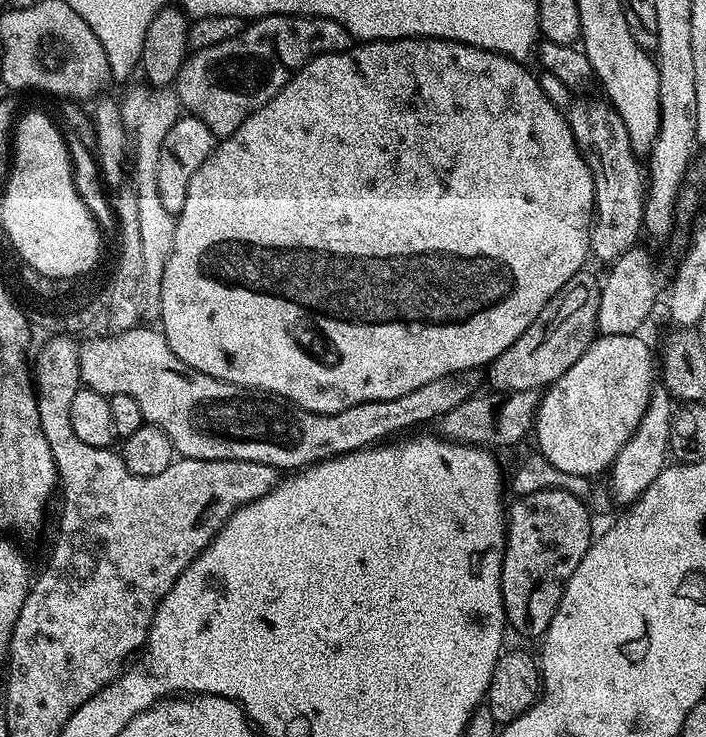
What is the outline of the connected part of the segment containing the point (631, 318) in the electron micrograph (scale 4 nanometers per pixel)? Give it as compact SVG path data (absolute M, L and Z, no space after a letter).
M643 246L631 248L626 254L611 261L608 277L603 277L598 302L598 322L596 327L602 336L631 336L639 333L644 319L652 312L656 299L661 299L660 272L652 261L652 256Z

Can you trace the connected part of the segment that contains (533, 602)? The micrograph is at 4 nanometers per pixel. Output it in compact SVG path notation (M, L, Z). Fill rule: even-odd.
M547 488L546 490L538 490L537 492L531 492L530 494L519 497L515 502L517 504L514 505L513 508L511 505L506 512L504 557L502 558L502 578L500 579L504 615L507 623L510 625L511 631L513 628L520 636L536 636L536 638L540 638L543 637L545 630L550 626L550 618L554 618L554 610L558 610L558 602L562 602L562 594L570 582L570 574L574 574L574 570L578 570L578 562L582 562L586 550L592 544L594 539L592 520L588 517L588 508L584 505L585 501L581 499L581 497L570 494L566 488Z

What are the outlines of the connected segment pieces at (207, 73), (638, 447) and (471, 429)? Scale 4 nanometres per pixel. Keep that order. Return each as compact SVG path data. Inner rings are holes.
M261 16L253 19L239 34L218 46L210 46L201 52L192 52L180 67L176 76L174 91L180 99L180 107L187 115L197 116L206 126L210 126L212 135L223 138L234 134L254 110L266 106L286 82L302 66L306 66L315 56L327 52L344 52L353 47L352 33L347 32L338 22L329 16Z
M663 386L653 387L646 414L642 414L642 422L638 422L634 434L630 434L626 446L618 450L614 462L610 465L612 496L620 506L633 504L646 490L646 486L650 486L650 482L654 482L654 478L658 478L658 474L665 468L670 456L668 439L673 415L674 401L668 391Z
M492 390L487 394L489 396L474 395L462 402L462 406L454 406L454 410L450 410L450 414L446 414L438 422L439 435L458 444L497 450L496 448L508 448L511 444L518 443L527 432L529 435L533 431L536 406L541 397L539 391L503 393Z

